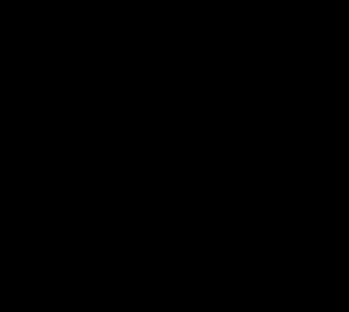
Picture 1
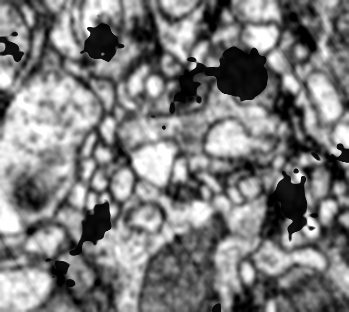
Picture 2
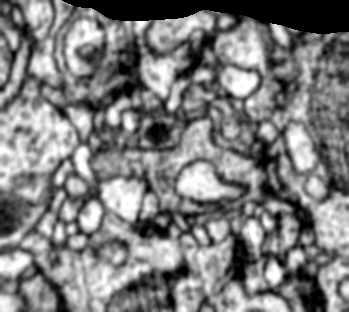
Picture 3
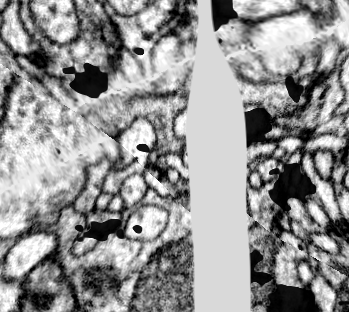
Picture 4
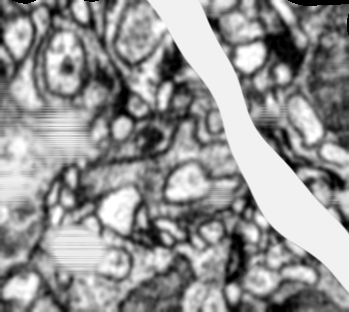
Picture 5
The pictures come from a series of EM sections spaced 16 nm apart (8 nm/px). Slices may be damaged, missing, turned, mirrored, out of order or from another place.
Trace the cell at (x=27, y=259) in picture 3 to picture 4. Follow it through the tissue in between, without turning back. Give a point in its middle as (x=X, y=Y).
(x=32, y=249)

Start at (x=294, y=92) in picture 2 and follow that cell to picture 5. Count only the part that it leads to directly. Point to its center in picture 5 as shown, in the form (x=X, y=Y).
(x=272, y=110)

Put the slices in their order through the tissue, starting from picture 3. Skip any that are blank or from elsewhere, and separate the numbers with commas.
3, 2, 5, 4

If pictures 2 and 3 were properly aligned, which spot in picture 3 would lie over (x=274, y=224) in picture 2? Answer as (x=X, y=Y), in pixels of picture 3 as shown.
(x=239, y=269)

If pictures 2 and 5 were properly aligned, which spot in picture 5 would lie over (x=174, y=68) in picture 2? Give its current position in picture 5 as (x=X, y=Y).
(x=141, y=108)

